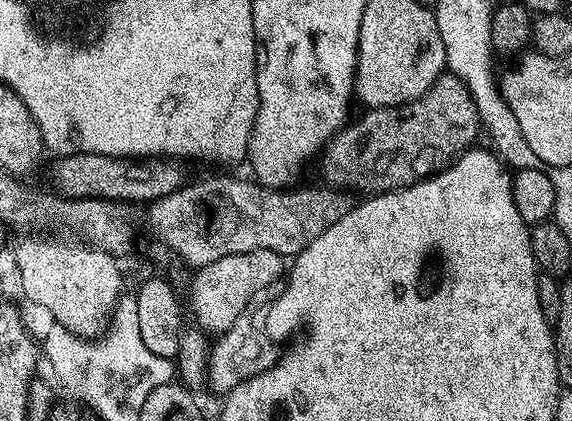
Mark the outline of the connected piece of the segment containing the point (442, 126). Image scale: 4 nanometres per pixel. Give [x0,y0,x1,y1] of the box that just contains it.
[317,74,481,194]

